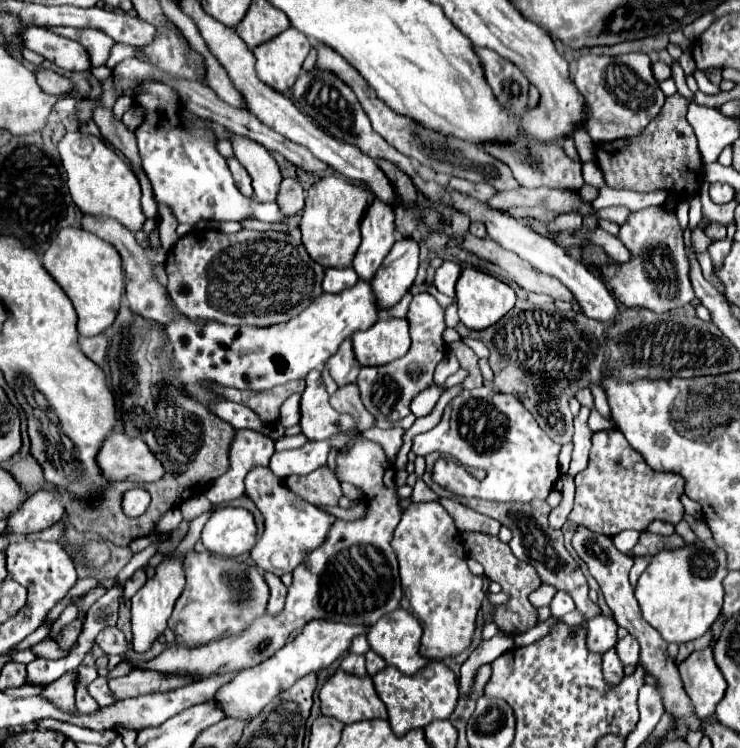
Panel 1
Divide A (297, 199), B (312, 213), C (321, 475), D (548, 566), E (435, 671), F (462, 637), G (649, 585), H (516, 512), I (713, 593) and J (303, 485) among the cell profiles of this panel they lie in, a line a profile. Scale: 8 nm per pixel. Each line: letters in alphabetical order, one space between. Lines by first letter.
A
B
C J
D H
E
F
G I

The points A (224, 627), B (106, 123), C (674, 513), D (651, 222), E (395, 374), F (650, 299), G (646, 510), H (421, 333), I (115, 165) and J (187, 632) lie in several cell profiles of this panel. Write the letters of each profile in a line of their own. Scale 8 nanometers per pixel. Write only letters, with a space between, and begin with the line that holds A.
A J
B
C G
D F
E H
I

